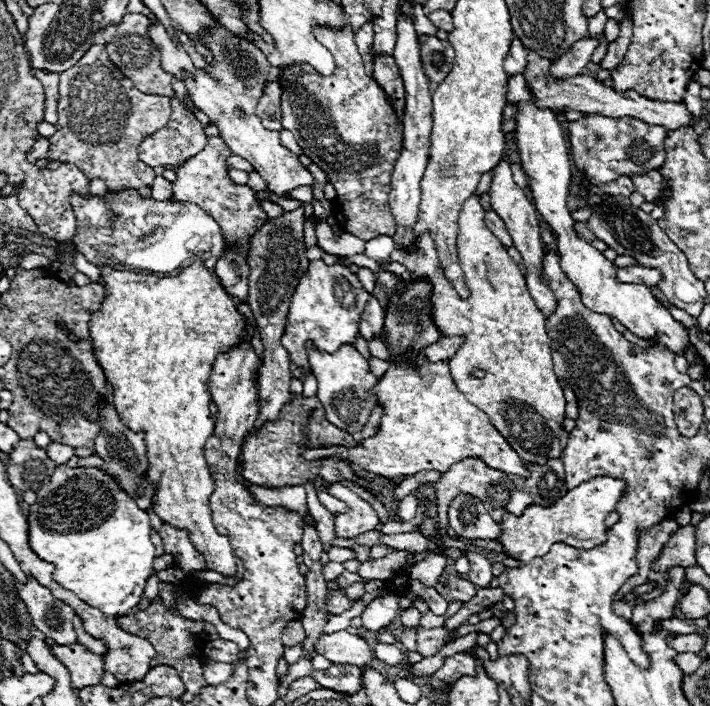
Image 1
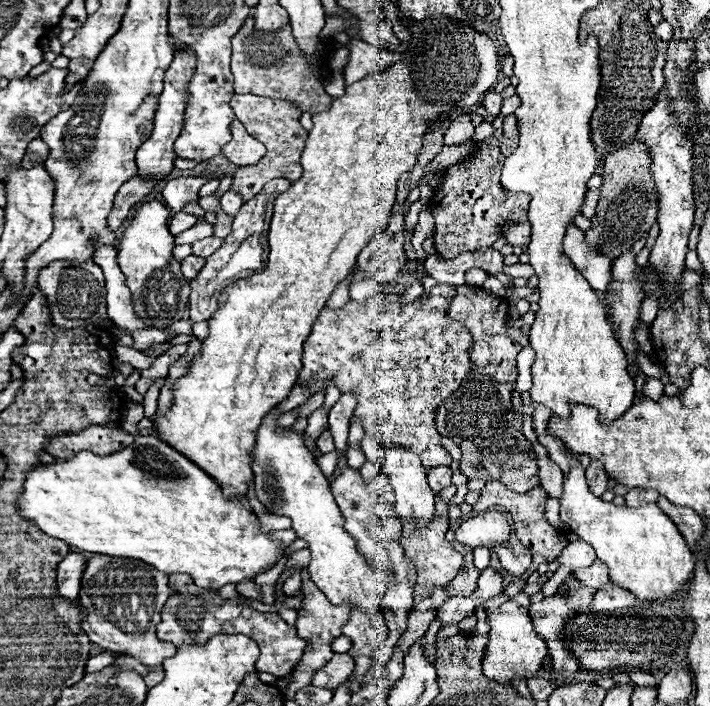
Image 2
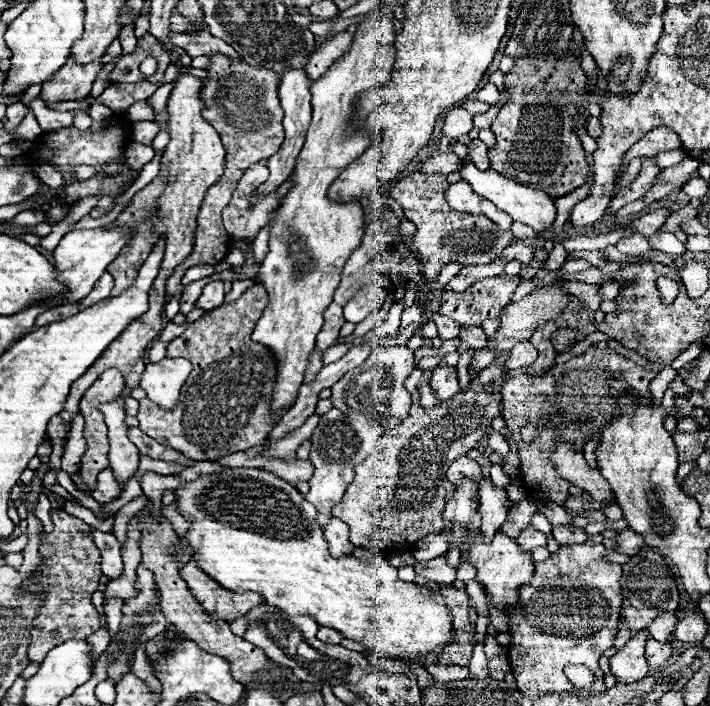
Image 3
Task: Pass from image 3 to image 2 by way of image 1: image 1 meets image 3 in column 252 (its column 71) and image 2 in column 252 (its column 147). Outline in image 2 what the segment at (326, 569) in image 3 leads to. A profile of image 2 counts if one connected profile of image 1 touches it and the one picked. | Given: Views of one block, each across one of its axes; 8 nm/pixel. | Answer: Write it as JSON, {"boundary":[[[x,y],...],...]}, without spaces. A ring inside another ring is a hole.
{"boundary":[[[152,434],[152,436],[138,436],[132,446],[128,446],[128,448],[116,452],[116,454],[110,454],[110,456],[96,456],[92,452],[82,450],[74,458],[70,458],[70,460],[58,460],[56,458],[56,464],[42,464],[42,466],[38,466],[36,470],[28,472],[28,478],[26,478],[26,484],[24,484],[24,492],[20,494],[20,500],[18,500],[18,508],[20,508],[20,514],[24,518],[36,522],[44,534],[48,534],[52,538],[58,538],[58,540],[64,540],[68,546],[76,546],[78,550],[92,552],[92,554],[136,558],[136,560],[142,560],[146,564],[156,566],[158,570],[162,570],[166,574],[178,574],[178,572],[180,574],[190,574],[194,584],[202,586],[202,588],[218,590],[218,588],[222,588],[226,584],[238,586],[242,580],[246,580],[246,578],[254,580],[264,568],[276,566],[278,560],[282,560],[282,544],[278,540],[270,538],[268,532],[260,532],[258,516],[254,512],[250,512],[248,508],[244,508],[238,498],[226,498],[222,494],[220,484],[212,476],[208,476],[192,460],[188,460],[186,456],[182,456],[180,452],[170,448],[156,434]]]}

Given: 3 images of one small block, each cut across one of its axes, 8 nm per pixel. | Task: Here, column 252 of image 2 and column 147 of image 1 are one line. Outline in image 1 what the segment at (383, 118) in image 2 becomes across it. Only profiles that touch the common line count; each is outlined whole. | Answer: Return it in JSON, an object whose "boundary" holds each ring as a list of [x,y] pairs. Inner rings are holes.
{"boundary":[[[196,260],[174,278],[158,278],[150,274],[134,274],[128,270],[114,270],[110,266],[100,268],[104,282],[104,302],[90,318],[92,348],[98,364],[102,366],[108,384],[114,394],[114,408],[128,428],[146,434],[148,448],[148,480],[158,486],[154,496],[154,512],[162,522],[174,528],[190,530],[190,540],[196,550],[206,558],[208,570],[216,570],[224,576],[236,572],[236,556],[230,540],[216,532],[210,512],[210,494],[214,492],[214,480],[204,460],[204,444],[214,432],[214,416],[208,410],[210,390],[208,376],[212,364],[220,352],[228,352],[244,338],[244,316],[236,310],[236,302],[224,290],[218,276],[214,276],[204,262]]]}

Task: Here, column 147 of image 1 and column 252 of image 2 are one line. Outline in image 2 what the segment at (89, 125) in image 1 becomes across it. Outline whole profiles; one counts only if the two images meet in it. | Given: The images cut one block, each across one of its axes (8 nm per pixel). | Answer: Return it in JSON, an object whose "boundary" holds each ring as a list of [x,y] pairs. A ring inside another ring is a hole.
{"boundary":[[[234,94],[230,100],[230,106],[232,106],[236,118],[246,126],[248,134],[266,146],[266,154],[258,164],[236,166],[236,170],[232,174],[230,190],[240,194],[242,200],[246,202],[246,200],[252,200],[252,196],[256,196],[268,180],[274,180],[274,178],[286,178],[290,182],[298,180],[298,176],[302,174],[300,154],[304,148],[304,140],[308,136],[308,132],[298,122],[300,114],[302,114],[298,110],[298,106],[290,100],[264,98],[264,96],[256,96],[256,94]]]}

